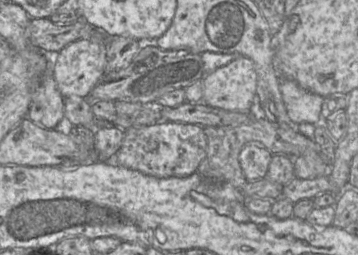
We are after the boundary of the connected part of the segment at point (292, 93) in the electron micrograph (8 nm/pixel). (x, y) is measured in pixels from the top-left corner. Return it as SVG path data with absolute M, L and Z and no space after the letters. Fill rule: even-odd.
M281 78L280 91L288 117L295 125L322 123L321 109L324 97L301 88L295 81Z

